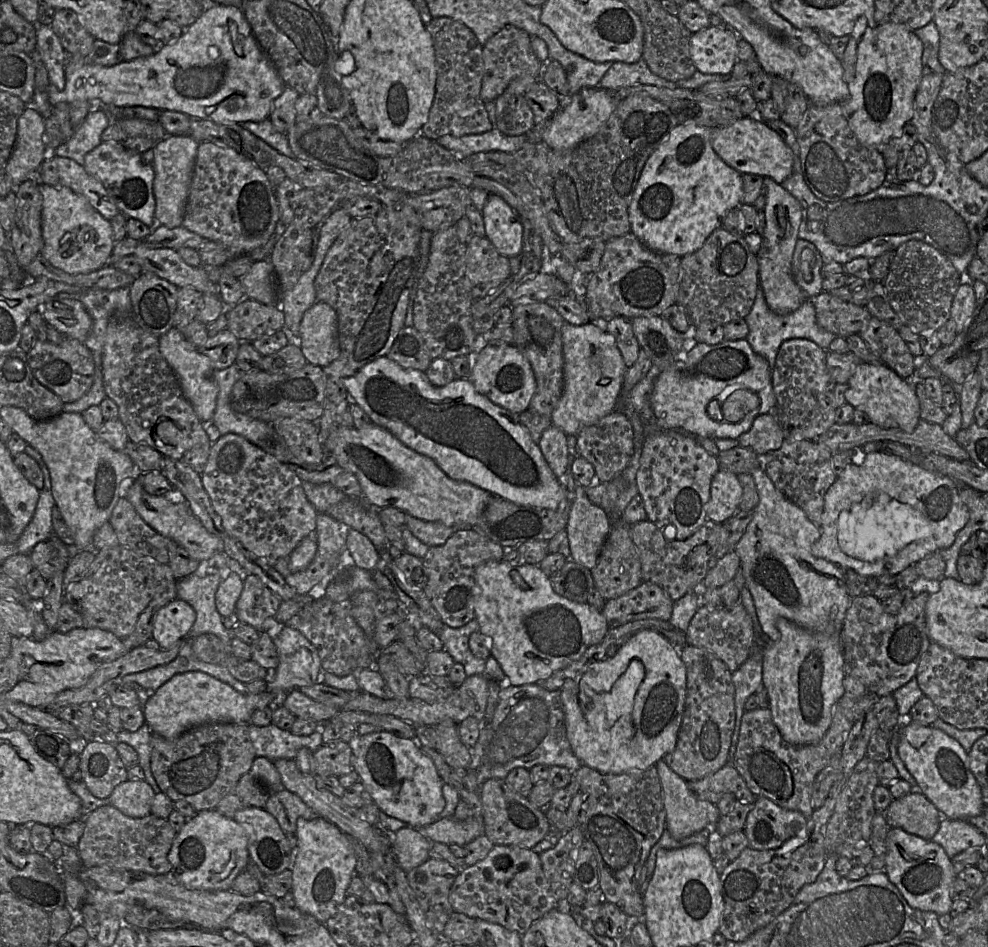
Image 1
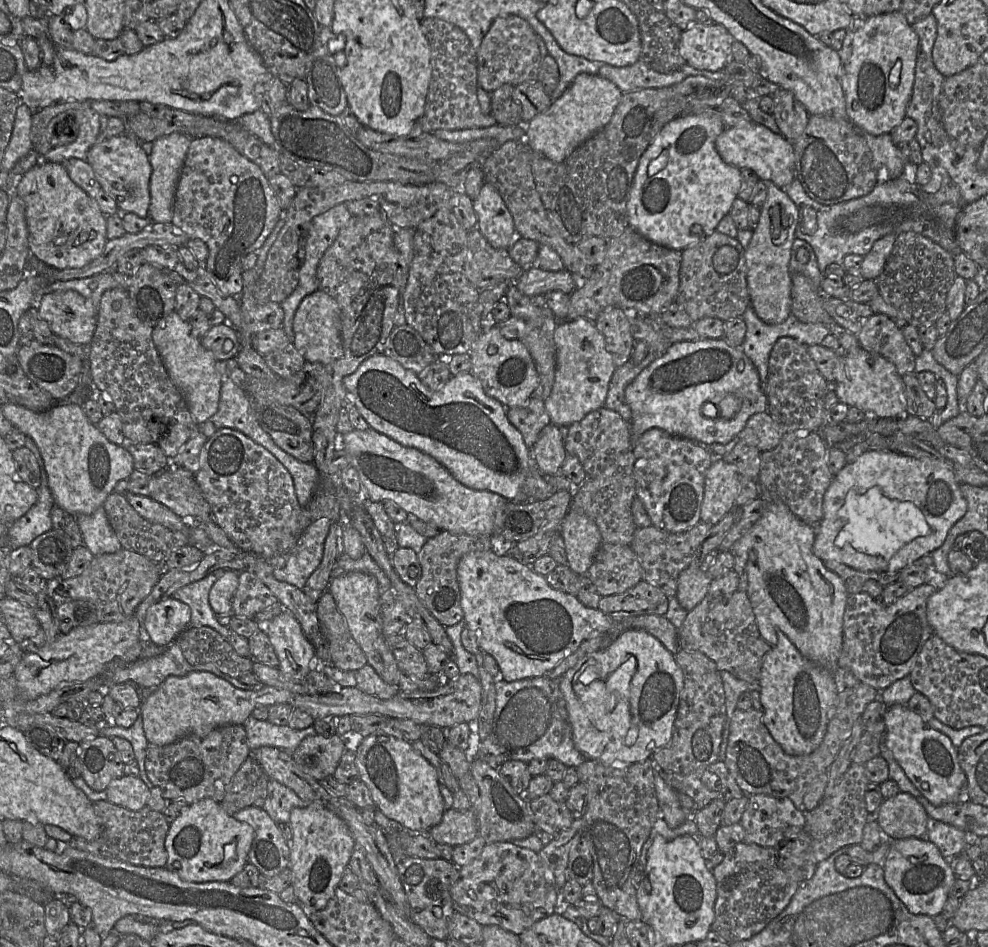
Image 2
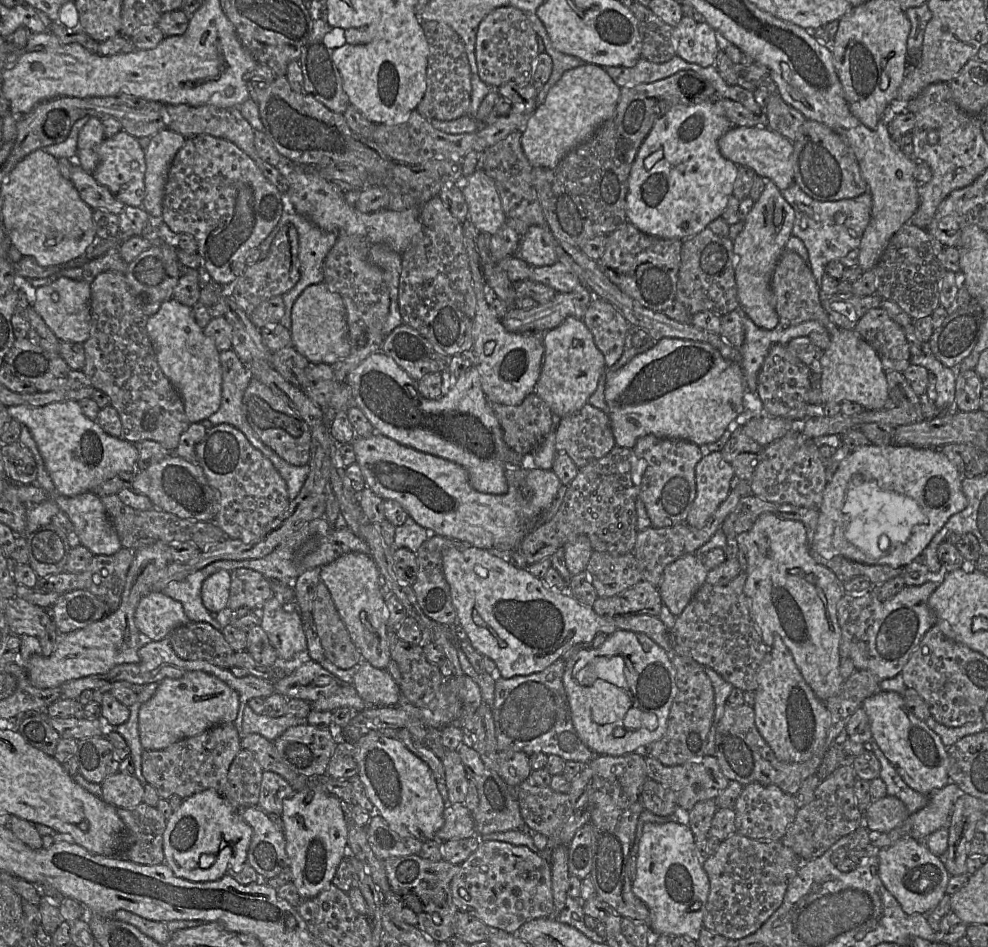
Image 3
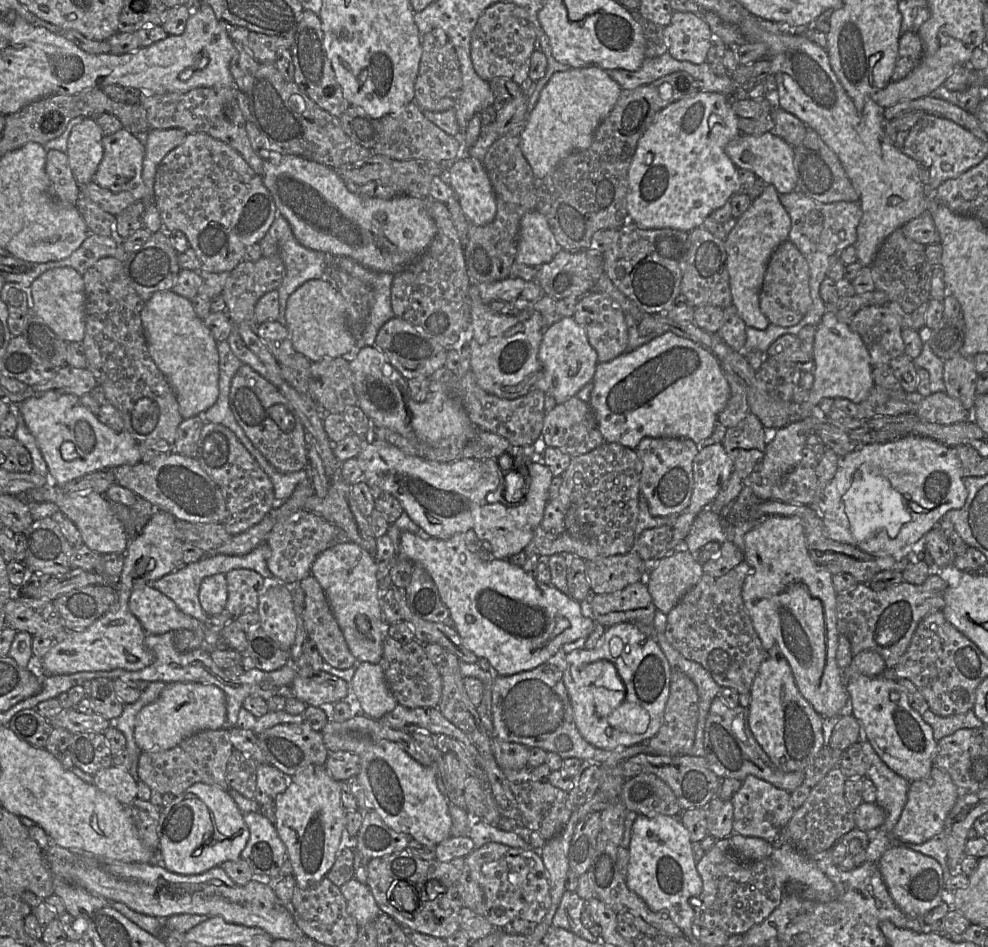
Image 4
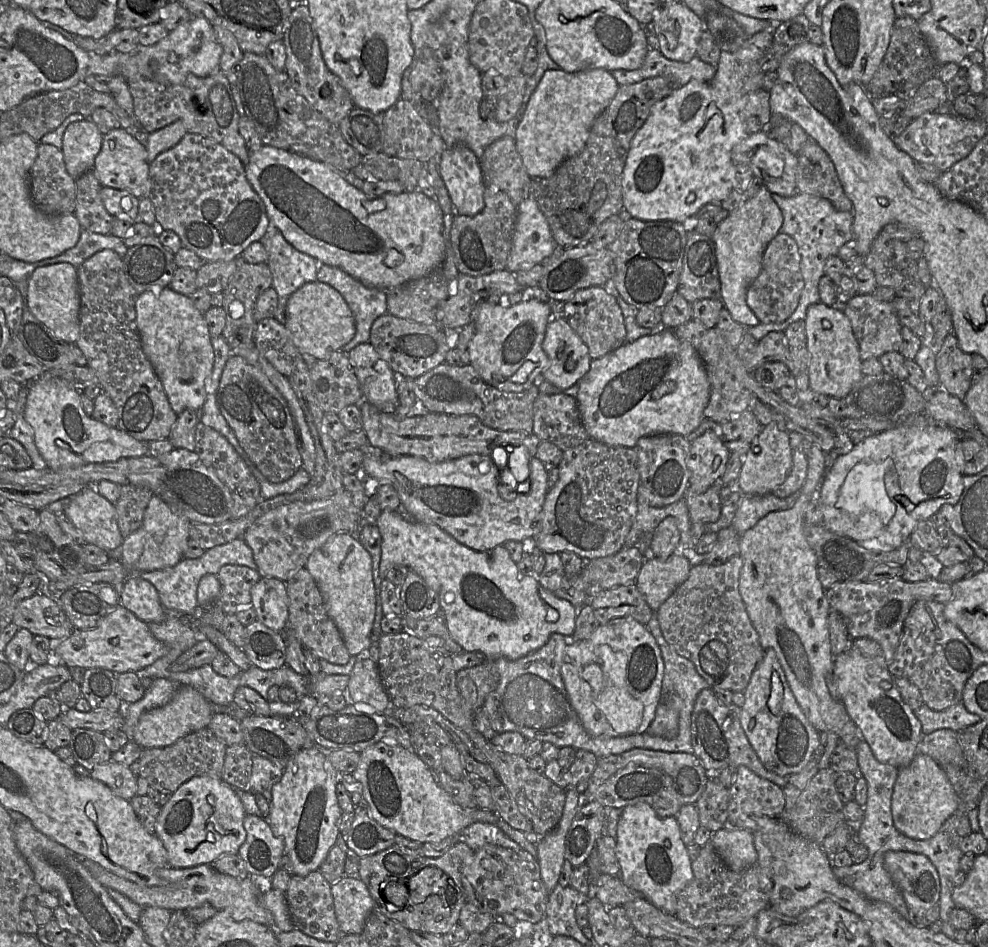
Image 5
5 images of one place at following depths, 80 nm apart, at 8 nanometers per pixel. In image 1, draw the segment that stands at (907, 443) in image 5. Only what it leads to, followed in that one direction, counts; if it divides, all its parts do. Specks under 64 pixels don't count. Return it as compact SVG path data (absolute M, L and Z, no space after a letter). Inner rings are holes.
M858 449L853 455L852 462L852 464L847 466L845 470L836 477L836 480L825 494L822 521L820 525L821 535L820 538L812 545L812 554L815 557L825 559L841 566L841 568L850 568L864 576L897 575L904 569L915 565L927 556L936 552L939 553L942 549L950 547L954 543L957 533L968 522L968 509L959 497L958 483L949 476L945 476L937 472L931 472L905 461L898 456L885 452L874 451L865 455L861 449Z

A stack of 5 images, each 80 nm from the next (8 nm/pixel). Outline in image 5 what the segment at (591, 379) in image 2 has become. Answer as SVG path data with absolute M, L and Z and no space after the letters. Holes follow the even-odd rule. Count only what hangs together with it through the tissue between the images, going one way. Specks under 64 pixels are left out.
M563 317L551 318L549 321L542 349L548 357L548 366L542 371L542 377L560 390L577 384L590 368L592 359L587 345Z

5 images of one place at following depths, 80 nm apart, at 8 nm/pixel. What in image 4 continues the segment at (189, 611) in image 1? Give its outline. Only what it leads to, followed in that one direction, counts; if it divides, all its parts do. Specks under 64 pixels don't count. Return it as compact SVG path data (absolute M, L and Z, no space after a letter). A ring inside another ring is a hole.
M150 584L133 590L129 609L147 634L208 628L203 622L184 614L170 598Z

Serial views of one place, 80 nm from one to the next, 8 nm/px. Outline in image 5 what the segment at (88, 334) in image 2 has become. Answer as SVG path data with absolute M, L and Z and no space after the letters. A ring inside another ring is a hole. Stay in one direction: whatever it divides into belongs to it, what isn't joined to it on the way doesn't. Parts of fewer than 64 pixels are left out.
M70 263L38 267L28 280L28 305L32 314L48 327L56 338L76 343L80 334L80 292L77 268Z

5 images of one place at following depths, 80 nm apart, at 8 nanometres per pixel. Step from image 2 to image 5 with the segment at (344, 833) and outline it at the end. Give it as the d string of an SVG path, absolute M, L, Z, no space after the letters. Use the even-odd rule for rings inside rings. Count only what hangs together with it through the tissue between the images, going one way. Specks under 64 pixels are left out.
M314 745L295 755L284 768L280 781L271 789L270 813L264 819L273 834L283 840L295 875L306 876L318 870L340 835L337 825L343 812L336 796L338 783L339 774L329 762L327 753Z

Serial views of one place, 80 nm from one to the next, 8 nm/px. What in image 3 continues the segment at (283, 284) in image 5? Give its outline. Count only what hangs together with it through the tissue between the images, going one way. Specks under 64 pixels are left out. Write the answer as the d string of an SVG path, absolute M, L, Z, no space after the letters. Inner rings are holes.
M285 203L285 211L280 218L280 221L269 236L259 246L261 251L260 260L263 260L268 256L274 238L285 225L292 225L297 230L299 242L298 260L300 277L295 286L282 296L284 302L284 316L279 322L291 333L291 310L293 304L305 288L313 284L324 282L323 262L329 250L335 244L338 235L334 232L328 232L320 229L308 219L295 213L294 210L290 209L289 205Z

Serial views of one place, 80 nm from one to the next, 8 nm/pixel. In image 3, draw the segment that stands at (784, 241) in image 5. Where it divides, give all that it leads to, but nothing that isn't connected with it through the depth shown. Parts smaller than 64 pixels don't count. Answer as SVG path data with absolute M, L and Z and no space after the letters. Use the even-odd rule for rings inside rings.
M787 249L783 251L774 268L770 288L779 323L784 326L795 326L813 320L821 323L830 335L839 331L840 328L832 322L823 307L820 290L810 266L797 253Z

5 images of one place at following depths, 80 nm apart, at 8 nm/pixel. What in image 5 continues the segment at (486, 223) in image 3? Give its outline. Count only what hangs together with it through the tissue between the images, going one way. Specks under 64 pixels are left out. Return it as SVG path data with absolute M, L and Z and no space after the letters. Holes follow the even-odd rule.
M463 145L446 148L438 157L438 171L456 214L474 216L482 211L486 184L472 150Z

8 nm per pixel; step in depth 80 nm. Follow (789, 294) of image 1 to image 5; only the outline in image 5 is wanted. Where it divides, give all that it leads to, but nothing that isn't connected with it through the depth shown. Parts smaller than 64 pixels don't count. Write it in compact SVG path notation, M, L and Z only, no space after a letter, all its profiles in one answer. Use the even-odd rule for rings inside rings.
M762 186L752 197L748 198L738 209L729 212L711 236L715 244L718 274L721 285L721 301L734 321L744 327L760 324L759 319L746 302L746 293L750 284L759 275L762 256L768 243L781 232L783 215L772 198L772 193Z

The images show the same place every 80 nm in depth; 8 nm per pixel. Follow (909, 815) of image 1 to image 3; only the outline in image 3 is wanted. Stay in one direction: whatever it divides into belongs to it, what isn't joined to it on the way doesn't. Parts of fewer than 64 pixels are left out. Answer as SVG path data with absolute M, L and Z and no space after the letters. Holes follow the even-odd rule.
M886 795L873 801L863 813L863 825L870 832L889 832L901 825L911 813L898 798Z

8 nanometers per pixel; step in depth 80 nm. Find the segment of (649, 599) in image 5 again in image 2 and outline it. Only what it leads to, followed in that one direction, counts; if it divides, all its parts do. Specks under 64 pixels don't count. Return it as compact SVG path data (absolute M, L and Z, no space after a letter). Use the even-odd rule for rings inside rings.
M691 565L678 577L677 597L679 604L687 611L698 605L708 593L711 578L701 565Z

